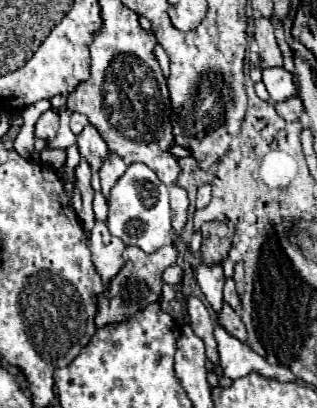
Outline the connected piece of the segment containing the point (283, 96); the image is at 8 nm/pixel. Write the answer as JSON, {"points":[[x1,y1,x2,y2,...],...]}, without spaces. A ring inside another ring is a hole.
{"points":[[284,68,262,70,262,82,266,84,266,90,274,102,282,102,282,100,288,100,298,94,294,76,290,72,286,72]]}

